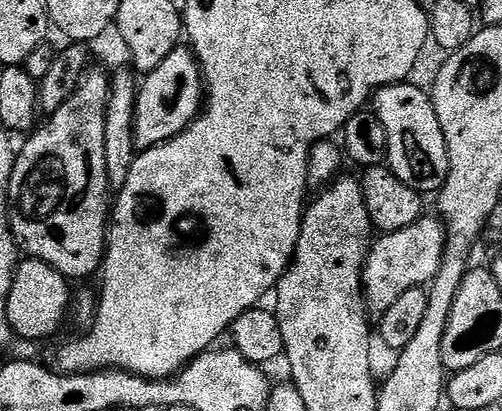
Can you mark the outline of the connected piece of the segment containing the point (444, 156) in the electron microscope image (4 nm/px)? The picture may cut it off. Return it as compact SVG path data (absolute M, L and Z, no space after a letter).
M407 81L381 87L370 103L378 121L386 128L388 138L387 166L398 178L421 193L439 192L450 173L446 139L435 116L431 94Z

